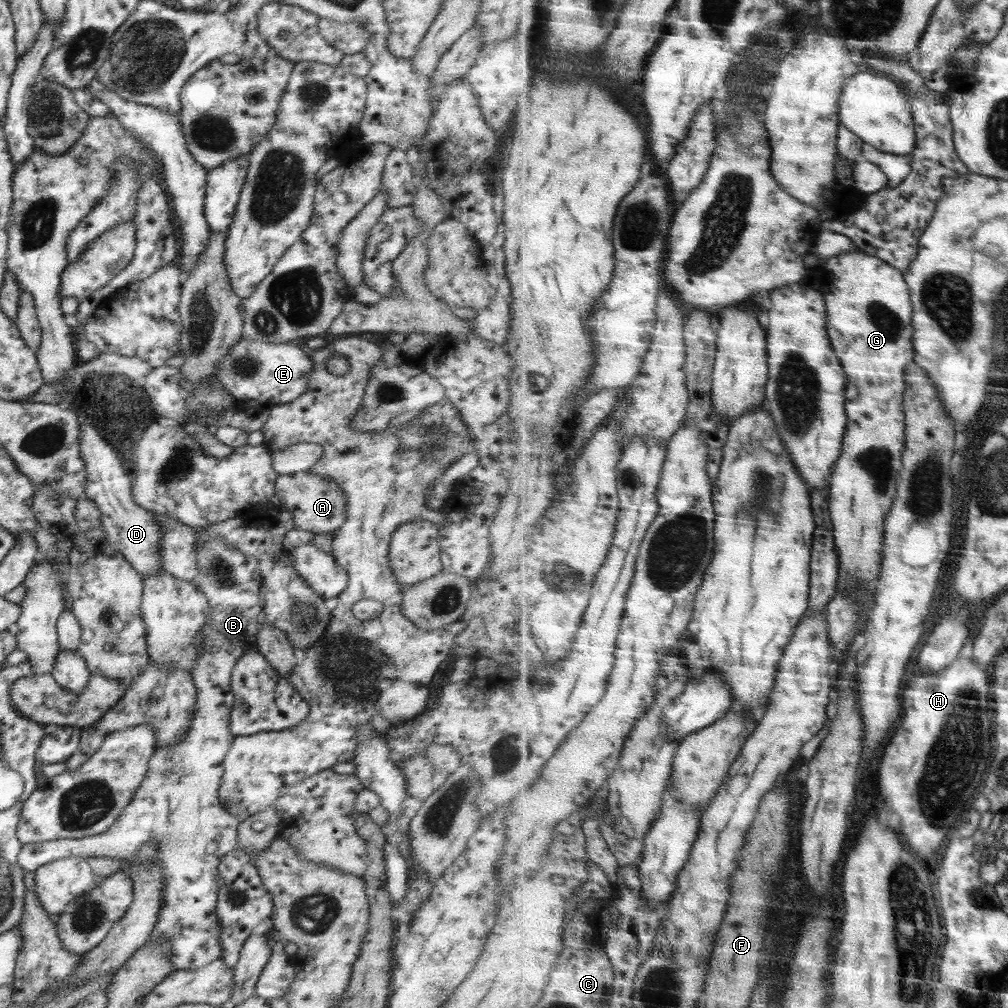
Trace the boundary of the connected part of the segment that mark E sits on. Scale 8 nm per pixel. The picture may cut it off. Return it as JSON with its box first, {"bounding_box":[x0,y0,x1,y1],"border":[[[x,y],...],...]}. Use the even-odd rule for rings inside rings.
{"bounding_box":[217,338,313,412],"border":[[[241,338],[234,343],[229,353],[217,364],[217,379],[237,401],[258,400],[262,407],[276,412],[281,404],[286,404],[307,389],[313,360],[310,354],[290,342],[264,342]]]}

